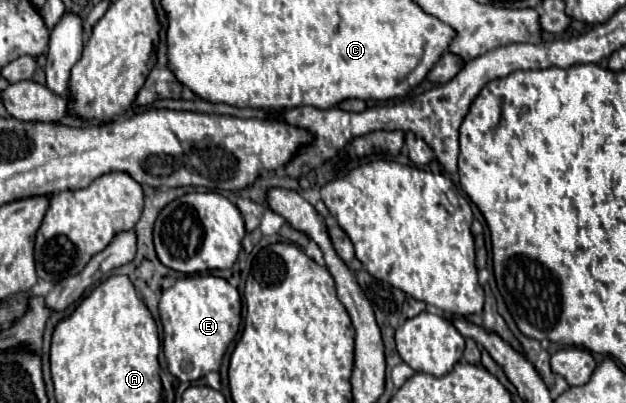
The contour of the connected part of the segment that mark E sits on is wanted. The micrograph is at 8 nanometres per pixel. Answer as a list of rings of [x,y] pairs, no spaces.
[[[210,273],[184,276],[163,290],[159,318],[163,324],[163,352],[169,372],[183,382],[191,382],[219,370],[227,346],[239,332],[241,309],[242,299],[237,288],[225,278]]]

